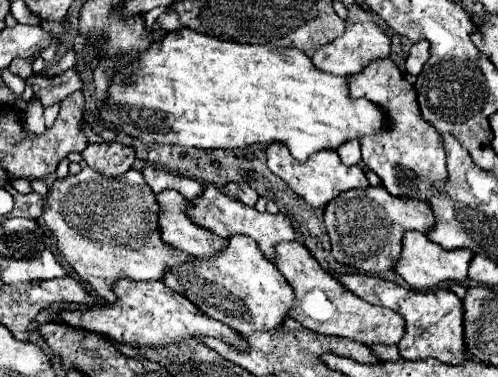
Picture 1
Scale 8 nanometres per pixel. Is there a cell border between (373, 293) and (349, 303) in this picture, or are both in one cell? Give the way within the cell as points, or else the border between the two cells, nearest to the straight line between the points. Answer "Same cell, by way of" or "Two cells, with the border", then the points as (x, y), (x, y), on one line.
Two cells, with the border (336, 279), (340, 285), (343, 285), (348, 291), (354, 292), (354, 295), (357, 295), (360, 299), (395, 311)

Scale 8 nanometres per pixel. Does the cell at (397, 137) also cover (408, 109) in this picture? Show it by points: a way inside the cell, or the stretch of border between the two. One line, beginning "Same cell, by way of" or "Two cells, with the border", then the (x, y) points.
Same cell, by way of (406, 124)

